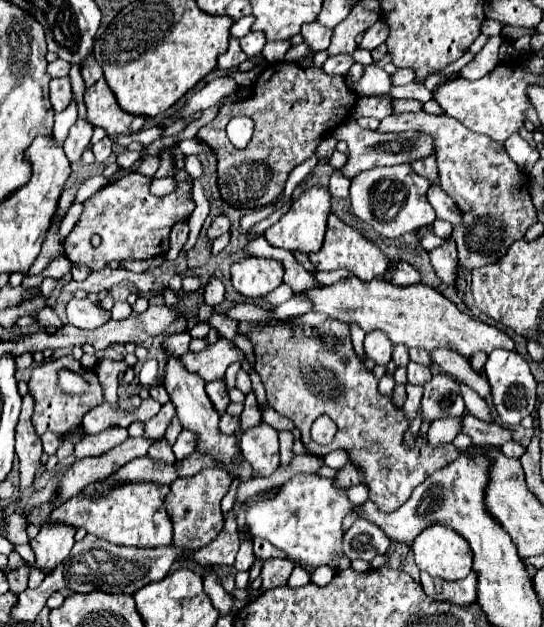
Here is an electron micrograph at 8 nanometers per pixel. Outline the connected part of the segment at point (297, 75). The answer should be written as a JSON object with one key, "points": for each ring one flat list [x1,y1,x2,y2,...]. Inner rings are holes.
{"points":[[286,61,266,65,252,95,238,103,222,105,214,121,204,125,196,135,218,159,220,197,238,209,258,209,274,203,284,191,288,173,314,153,324,133,348,119,354,103,356,93,346,87,344,77,330,77,322,69,302,69,298,63],[236,115,248,115,256,123,246,149,236,149,226,137,226,125],[250,163,256,163,256,169]]}

